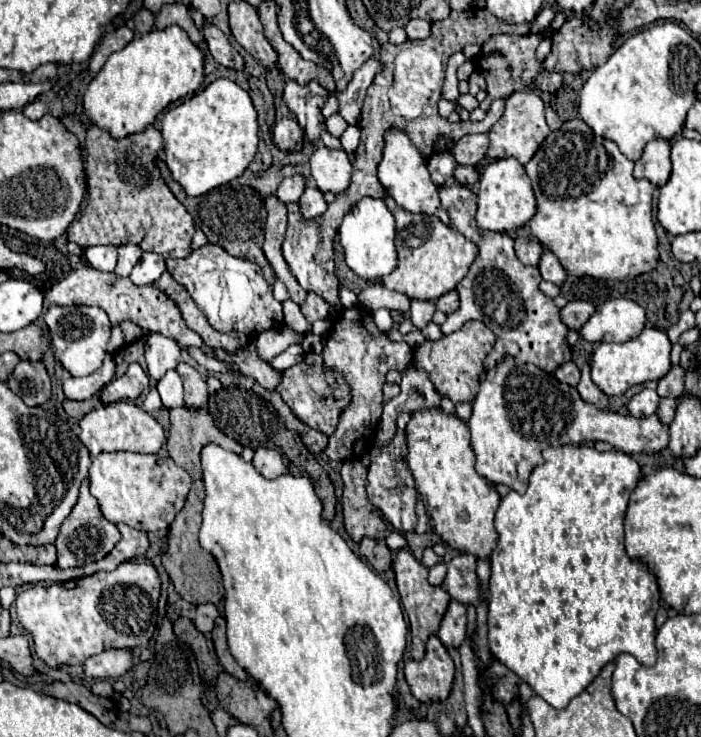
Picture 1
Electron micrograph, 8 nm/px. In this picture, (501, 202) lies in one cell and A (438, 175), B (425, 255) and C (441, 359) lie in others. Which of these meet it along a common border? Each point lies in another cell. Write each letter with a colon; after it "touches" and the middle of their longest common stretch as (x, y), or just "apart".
A: apart
B: apart
C: apart

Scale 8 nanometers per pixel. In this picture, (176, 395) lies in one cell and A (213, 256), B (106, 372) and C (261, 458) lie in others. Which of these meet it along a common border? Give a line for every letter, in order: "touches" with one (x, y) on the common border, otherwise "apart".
A: apart
B: apart
C: apart

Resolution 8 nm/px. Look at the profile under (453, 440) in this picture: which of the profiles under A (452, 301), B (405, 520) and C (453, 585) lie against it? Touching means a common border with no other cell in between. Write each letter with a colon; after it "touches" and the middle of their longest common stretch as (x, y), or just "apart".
A: apart
B: touches (406, 455)
C: touches (467, 552)

